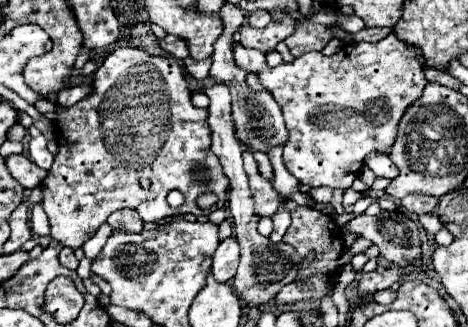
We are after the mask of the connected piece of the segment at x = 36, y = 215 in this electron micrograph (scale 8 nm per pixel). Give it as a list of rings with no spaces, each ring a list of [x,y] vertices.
[[[35,204],[31,209],[31,230],[39,236],[47,236],[51,240],[50,225],[47,215],[45,214],[41,204]]]

